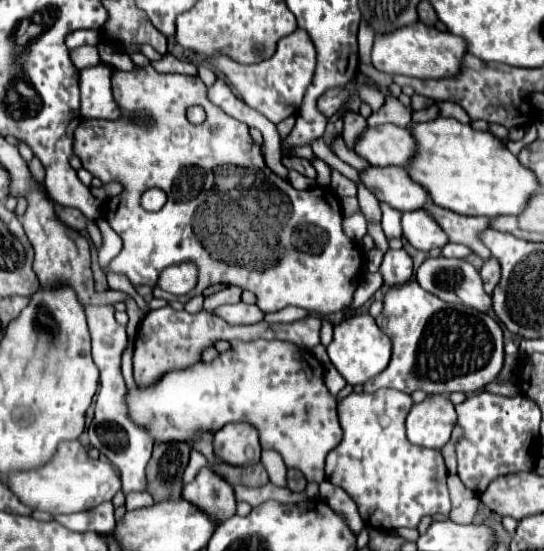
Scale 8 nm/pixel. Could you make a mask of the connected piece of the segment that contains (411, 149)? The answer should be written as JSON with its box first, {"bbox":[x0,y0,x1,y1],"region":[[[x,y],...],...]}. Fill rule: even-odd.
{"bbox":[354,124,416,166],"region":[[[382,124],[368,128],[358,140],[354,152],[372,166],[408,166],[416,156],[416,142],[410,128]]]}

